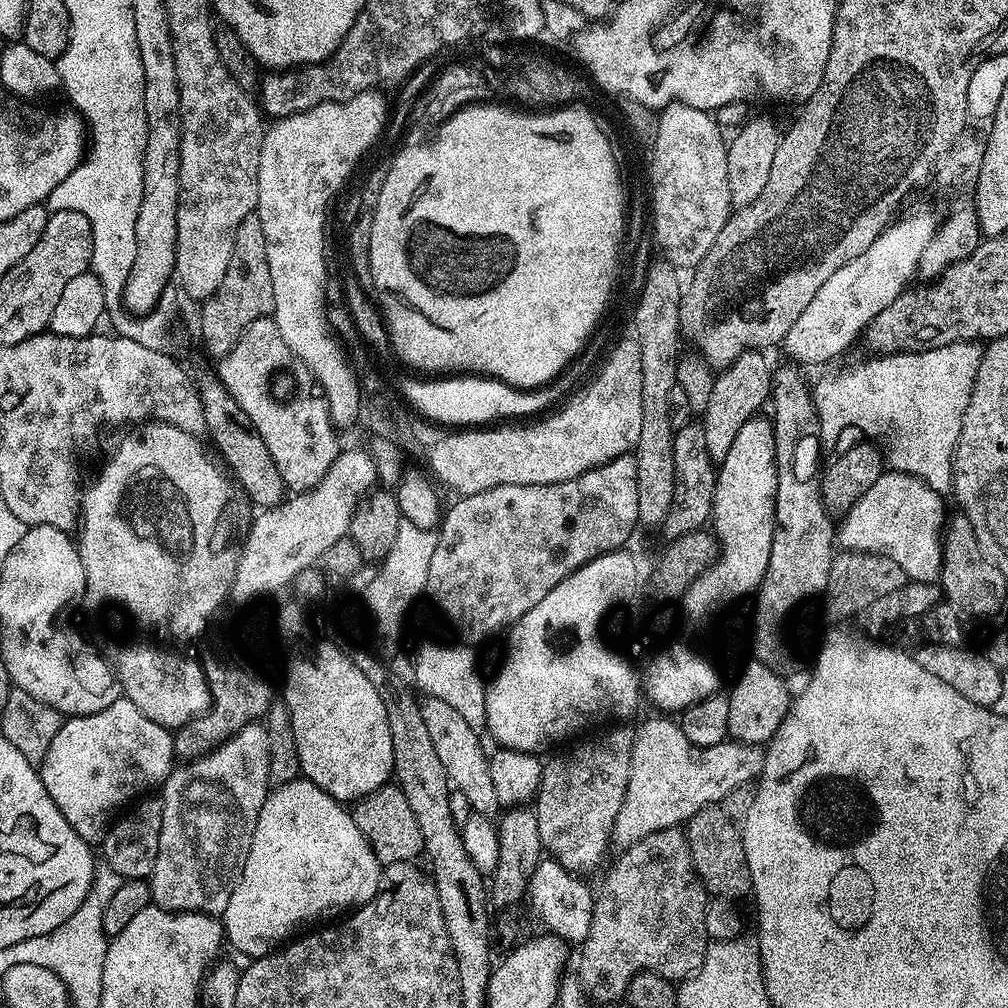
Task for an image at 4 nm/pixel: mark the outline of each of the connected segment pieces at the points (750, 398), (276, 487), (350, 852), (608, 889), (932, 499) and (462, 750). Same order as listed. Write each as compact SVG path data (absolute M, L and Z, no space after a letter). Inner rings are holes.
M746 351L734 359L734 362L715 373L714 390L710 390L710 402L706 402L706 410L702 413L702 423L706 430L706 450L710 452L710 458L714 462L722 461L726 454L730 454L730 446L738 435L738 430L742 430L744 423L763 409L760 408L763 404L765 407L769 403L774 368L773 365L768 365L768 360L764 356L767 355L763 351Z
M215 371L204 372L198 376L198 387L200 389L200 401L204 407L204 424L206 434L212 438L219 452L222 454L223 463L231 472L233 479L242 486L247 496L261 509L272 508L281 503L286 496L286 489L282 482L281 474L274 464L266 444L254 430L250 418L246 418L246 412L238 402L224 389L219 375Z
M303 778L275 785L269 791L268 797L262 802L262 814L258 814L258 826L254 826L254 834L250 842L250 854L246 858L246 866L242 870L240 880L234 886L234 894L230 894L230 902L226 902L226 910L222 914L227 943L229 945L233 944L242 955L248 956L247 958L266 956L270 952L277 951L289 938L295 937L301 931L299 928L303 924L312 924L319 916L328 916L331 912L345 911L344 913L347 913L349 910L359 910L371 905L372 901L376 899L376 893L380 891L381 875L382 865L380 860L372 853L372 848L368 845L368 839L364 837L362 830L358 830L351 811L341 801L334 799L330 794L326 794L326 790L322 790L314 782Z
M683 827L663 828L654 834L646 834L646 838L634 842L634 846L623 849L619 855L620 857L613 862L612 869L608 872L608 877L601 882L600 892L598 888L598 891L595 893L594 903L592 905L590 930L588 931L588 936L582 942L581 948L584 949L580 952L580 973L578 973L580 987L584 989L585 993L587 993L593 1001L599 1002L599 1000L601 1000L604 1004L610 1003L611 1000L618 999L619 996L621 999L621 997L627 993L628 986L633 976L641 970L651 970L657 972L660 976L669 978L687 978L694 975L702 966L704 955L710 943L708 935L706 934L706 906L708 905L710 897L692 865L688 837Z
M885 470L878 482L854 502L851 510L843 513L841 520L844 521L838 524L839 547L886 556L902 568L909 581L927 584L939 581L942 576L942 533L946 528L944 499L917 476Z
M430 696L421 699L420 709L422 719L426 722L426 730L430 730L430 738L434 741L434 750L448 775L449 785L466 794L471 811L475 815L495 817L501 811L502 806L498 802L494 782L490 782L489 753L484 752L484 744L479 736L481 733L472 728L466 719L454 710L454 706L448 705L437 697Z

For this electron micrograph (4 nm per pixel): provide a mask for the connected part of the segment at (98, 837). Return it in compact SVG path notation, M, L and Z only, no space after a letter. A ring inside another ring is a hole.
M121 698L98 714L67 717L58 734L54 734L54 742L50 742L50 750L46 750L46 758L39 764L38 771L50 798L54 798L54 806L62 810L62 818L66 818L70 826L74 826L74 830L89 846L96 846L103 841L110 821L125 805L151 793L148 792L151 788L159 789L167 780L176 756L173 739L173 733L169 729L146 718L146 714L142 714L142 710L138 710L138 706L134 706L130 698Z

